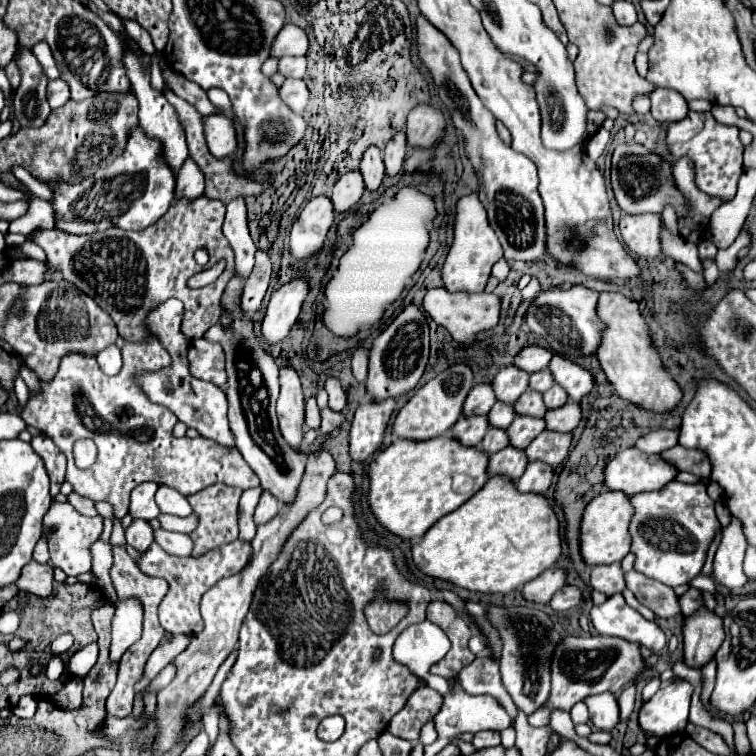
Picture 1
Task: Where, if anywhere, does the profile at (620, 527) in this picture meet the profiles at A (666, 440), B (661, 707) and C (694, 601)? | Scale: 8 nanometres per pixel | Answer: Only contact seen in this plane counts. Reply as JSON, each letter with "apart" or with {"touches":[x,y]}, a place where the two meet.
{"A":"apart","B":"apart","C":"apart"}

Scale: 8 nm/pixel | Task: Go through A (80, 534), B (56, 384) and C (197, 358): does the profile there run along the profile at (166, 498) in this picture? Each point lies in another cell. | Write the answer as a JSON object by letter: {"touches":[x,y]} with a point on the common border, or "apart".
{"A":"apart","B":{"touches":[174,489]},"C":"apart"}

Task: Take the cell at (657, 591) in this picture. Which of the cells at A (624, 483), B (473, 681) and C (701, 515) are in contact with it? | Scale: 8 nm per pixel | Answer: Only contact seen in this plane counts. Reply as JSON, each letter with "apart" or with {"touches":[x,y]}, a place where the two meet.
{"A":"apart","B":"apart","C":{"touches":[652,578]}}

